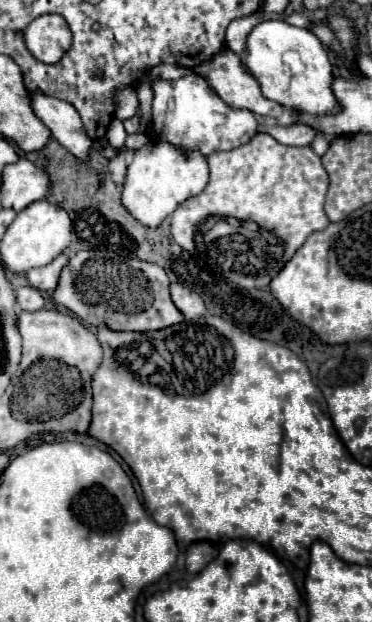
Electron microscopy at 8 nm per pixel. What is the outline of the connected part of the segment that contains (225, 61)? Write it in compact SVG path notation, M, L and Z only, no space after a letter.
M223 48L223 50L217 52L211 60L201 62L201 64L195 66L193 70L195 70L195 74L203 76L203 78L209 82L209 86L211 86L211 88L223 98L223 102L227 102L231 108L247 108L247 110L251 110L251 112L255 112L255 114L259 114L259 116L273 116L273 118L277 118L277 116L283 114L283 106L277 104L277 102L273 102L273 100L267 100L267 98L261 94L261 88L259 88L259 84L255 82L255 78L251 78L251 74L247 74L247 70L243 70L241 58L239 58L235 52L231 52L229 48L227 48L227 50Z

